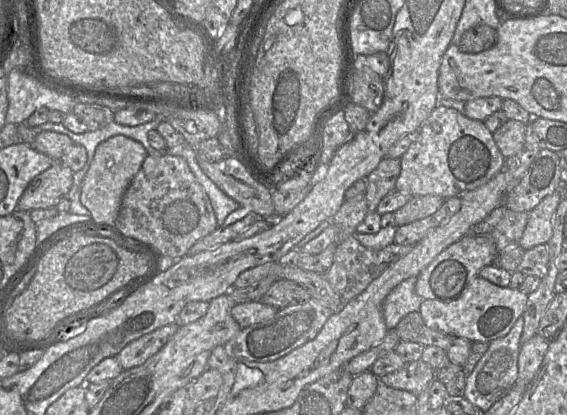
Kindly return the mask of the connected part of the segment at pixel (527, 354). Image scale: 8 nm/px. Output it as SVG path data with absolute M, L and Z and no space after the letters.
M536 334L521 345L515 385L527 385L536 377L549 347L549 340Z

